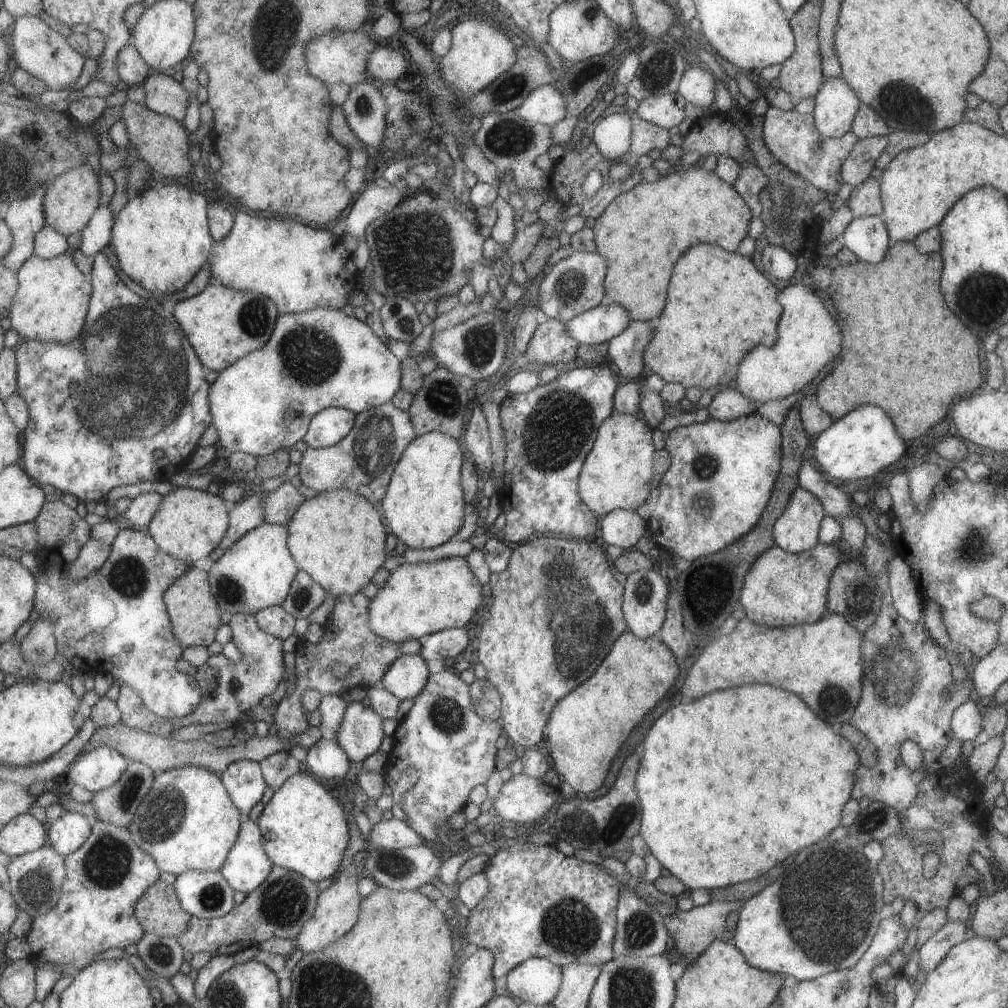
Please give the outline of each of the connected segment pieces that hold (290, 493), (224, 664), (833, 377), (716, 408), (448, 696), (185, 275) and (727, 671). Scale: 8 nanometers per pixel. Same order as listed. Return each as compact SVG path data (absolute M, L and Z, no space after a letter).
M285 481L273 491L263 491L262 494L264 522L286 525L295 509L305 500L303 494Z
M233 613L228 623L232 637L241 656L237 662L231 662L222 654L208 656L204 665L194 667L182 658L175 663L176 669L188 674L196 680L200 690L200 701L191 714L183 718L161 719L157 715L147 712L141 714L140 696L130 686L121 685L116 700L117 708L123 716L127 716L127 726L143 728L147 732L155 730L157 737L168 739L173 730L188 724L221 724L223 722L235 722L239 714L246 712L251 706L255 706L263 696L270 695L275 687L285 678L285 664L281 656L281 641L266 632L257 625L254 615L249 613Z
M894 241L877 264L858 260L844 266L837 265L831 271L831 290L843 298L839 302L853 304L843 310L849 310L847 322L849 326L853 324L855 332L859 332L855 334L855 342L849 346L841 362L821 379L813 395L819 406L835 421L855 407L875 404L887 412L903 440L913 440L940 422L955 400L979 391L984 380L979 369L977 338L963 328L957 316L943 304L939 292L942 268L940 253L921 254L913 241Z
M724 387L713 395L706 408L710 418L728 421L749 413L755 413L756 407L753 402L745 398L737 389Z
M444 669L441 672L428 674L427 682L421 692L414 696L413 705L396 724L391 735L392 748L387 754L387 761L382 771L382 774L387 773L394 781L407 766L412 766L418 771L416 783L402 794L399 806L405 813L406 823L422 840L438 842L437 830L441 826L446 829L449 844L460 835L451 829L448 820L455 812L463 810L468 802L467 795L471 792L471 788L477 784L485 784L491 772L498 768L495 740L501 735L503 732L499 721L483 720L473 710L468 685L459 679L459 675Z
M178 182L169 186L159 184L129 197L114 218L110 230L111 244L115 248L113 252L118 258L121 270L153 295L171 295L182 291L196 272L207 264L209 248L214 242L208 231L206 206L205 198L201 194L188 190Z
M825 613L814 623L797 623L792 627L773 628L751 624L745 616L737 622L735 630L723 630L703 652L687 671L681 694L684 700L702 697L704 694L741 686L741 684L771 684L783 690L797 694L821 720L825 720L833 732L838 732L843 723L850 723L856 704L862 691L862 633L852 627L840 614Z

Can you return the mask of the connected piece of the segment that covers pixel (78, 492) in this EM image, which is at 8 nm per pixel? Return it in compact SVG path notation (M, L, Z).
M97 251L94 254L93 267L86 279L93 286L93 294L90 296L85 326L78 338L66 344L29 339L16 350L19 394L27 401L31 415L31 422L23 431L24 455L21 464L40 485L50 484L63 493L73 494L77 500L81 500L85 504L92 500L93 502L105 503L107 492L114 486L135 484L144 480L169 480L169 476L173 476L185 468L186 461L198 446L199 436L212 424L211 413L208 409L210 384L205 380L205 368L197 358L193 347L188 343L187 337L174 316L165 311L157 301L141 299L127 288L115 275L103 251Z

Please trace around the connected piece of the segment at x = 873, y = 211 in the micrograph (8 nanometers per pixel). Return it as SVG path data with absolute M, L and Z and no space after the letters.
M867 177L852 188L846 201L855 217L881 216L880 181Z

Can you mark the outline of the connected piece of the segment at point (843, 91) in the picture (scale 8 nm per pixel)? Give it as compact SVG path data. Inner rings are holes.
M841 77L826 78L814 96L815 128L824 137L842 137L851 128L860 103L855 91Z

